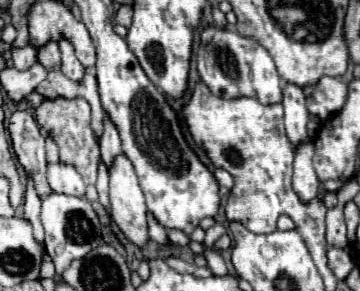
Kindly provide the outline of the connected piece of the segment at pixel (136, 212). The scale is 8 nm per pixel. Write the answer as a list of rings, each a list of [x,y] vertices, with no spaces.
[[[120,155],[110,171],[110,201],[112,219],[118,223],[122,233],[136,247],[148,243],[148,223],[146,223],[146,201],[138,185],[132,163]]]

